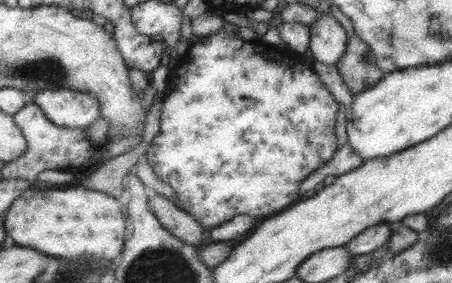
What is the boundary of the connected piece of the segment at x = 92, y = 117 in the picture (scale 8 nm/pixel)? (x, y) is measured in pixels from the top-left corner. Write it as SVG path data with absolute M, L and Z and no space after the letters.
M68 88L47 89L35 99L54 123L70 128L89 128L102 119L100 98Z

